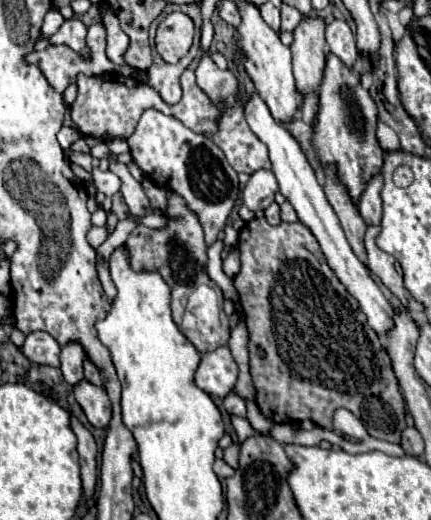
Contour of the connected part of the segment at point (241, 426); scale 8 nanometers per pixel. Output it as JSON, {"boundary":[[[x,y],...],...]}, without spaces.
{"boundary":[[[232,416],[232,426],[234,426],[236,434],[238,434],[238,444],[242,444],[246,438],[250,438],[250,436],[258,434],[258,432],[256,432],[256,430],[250,426],[250,422],[248,422],[246,418],[238,418],[238,416]]]}

